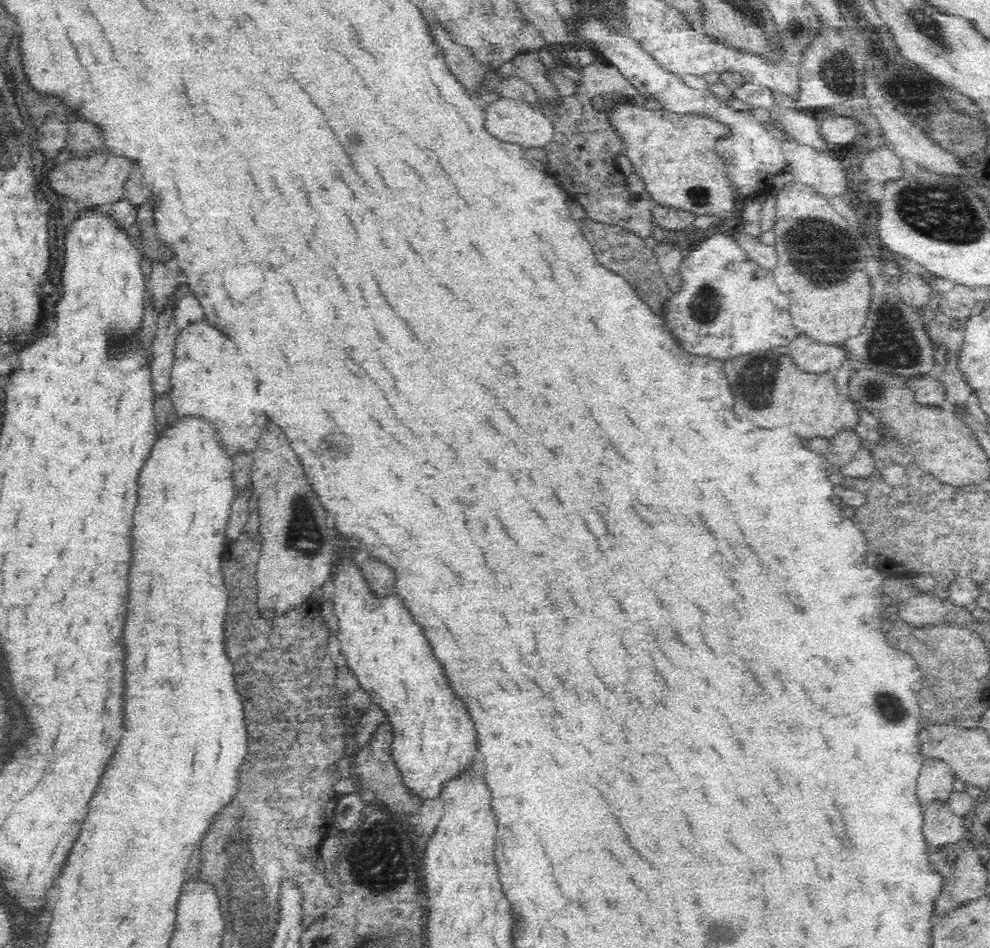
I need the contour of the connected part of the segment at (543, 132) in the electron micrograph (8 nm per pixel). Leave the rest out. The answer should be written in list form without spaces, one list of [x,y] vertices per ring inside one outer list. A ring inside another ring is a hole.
[[[501,97],[487,103],[485,109],[487,131],[498,139],[518,144],[524,149],[546,148],[556,136],[554,121],[547,117],[538,105],[534,106],[522,99]]]

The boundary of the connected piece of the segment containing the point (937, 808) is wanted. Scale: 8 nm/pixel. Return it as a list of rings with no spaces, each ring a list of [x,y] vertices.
[[[934,803],[923,811],[922,839],[927,855],[960,842],[967,830],[963,820],[950,811],[949,805]]]

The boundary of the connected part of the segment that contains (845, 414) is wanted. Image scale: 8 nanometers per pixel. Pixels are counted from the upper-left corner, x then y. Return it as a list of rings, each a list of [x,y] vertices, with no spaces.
[[[780,355],[779,366],[770,406],[766,406],[762,410],[754,410],[754,414],[748,420],[740,420],[732,410],[732,416],[740,424],[748,424],[748,426],[764,428],[764,430],[772,430],[772,432],[776,432],[776,426],[792,424],[794,432],[802,438],[820,436],[831,439],[842,433],[854,434],[861,418],[859,409],[849,398],[849,395],[838,394],[834,382],[826,376],[808,374],[808,372],[798,370],[790,355]]]

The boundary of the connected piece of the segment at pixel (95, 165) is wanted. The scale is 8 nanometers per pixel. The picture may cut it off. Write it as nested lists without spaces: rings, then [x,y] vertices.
[[[99,151],[89,159],[69,159],[64,166],[51,170],[47,174],[48,186],[58,197],[74,201],[83,210],[109,209],[123,199],[130,171],[128,160]]]

